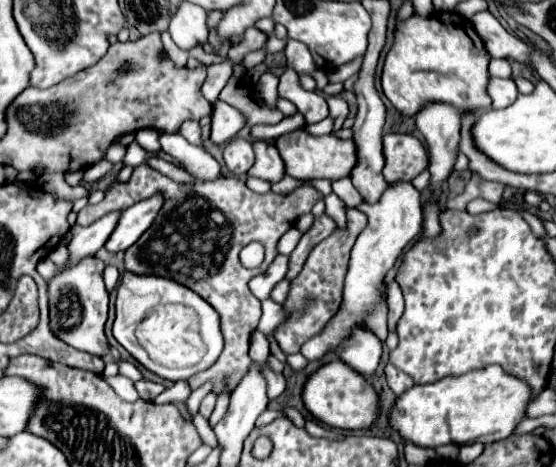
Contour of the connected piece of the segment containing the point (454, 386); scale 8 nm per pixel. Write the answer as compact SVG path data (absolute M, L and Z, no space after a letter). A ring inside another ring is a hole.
M488 365L484 369L478 371L470 371L464 375L456 375L456 377L444 377L438 379L434 383L428 385L414 385L408 391L404 391L392 405L388 421L390 427L404 439L410 441L418 447L440 447L440 445L448 445L448 443L456 443L456 445L464 445L464 443L472 443L478 441L476 437L486 437L484 443L492 441L502 441L506 437L512 435L514 427L524 419L524 411L526 405L530 403L530 389L522 379L516 379L512 375L506 375L502 371L502 367L498 365Z

